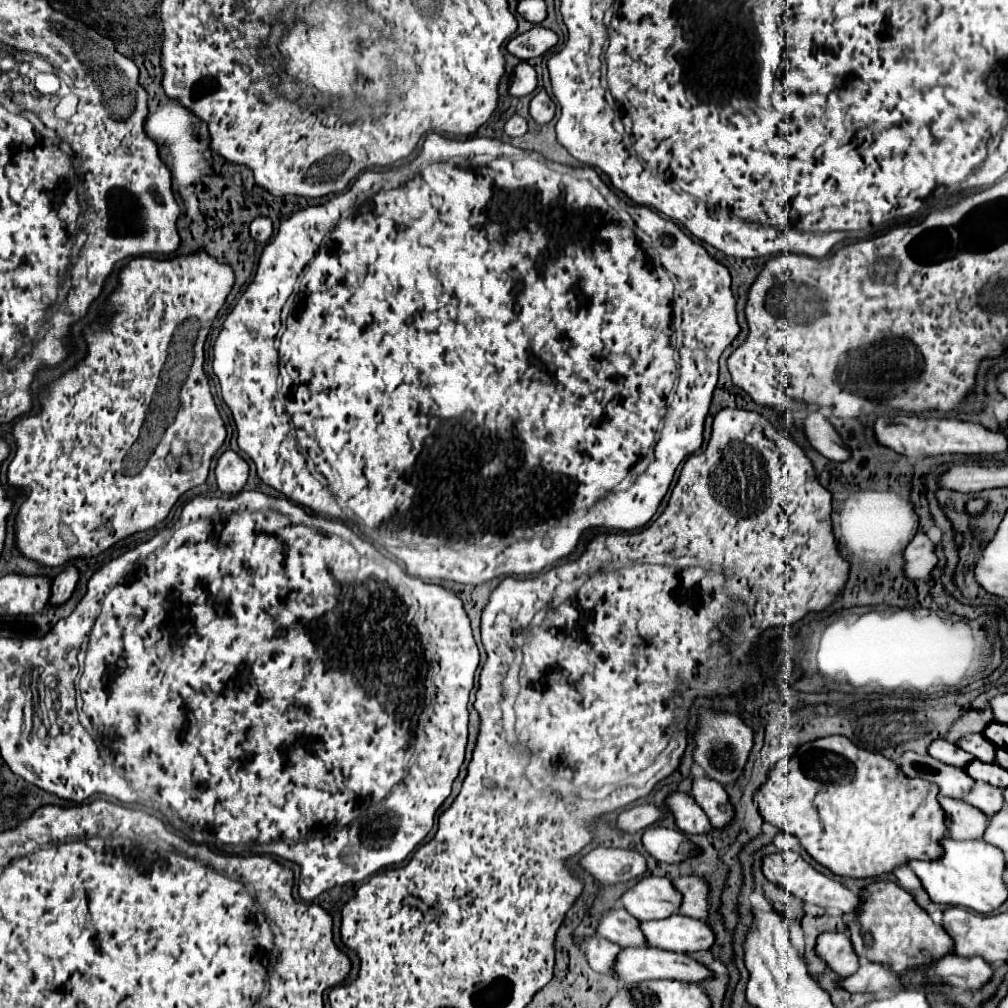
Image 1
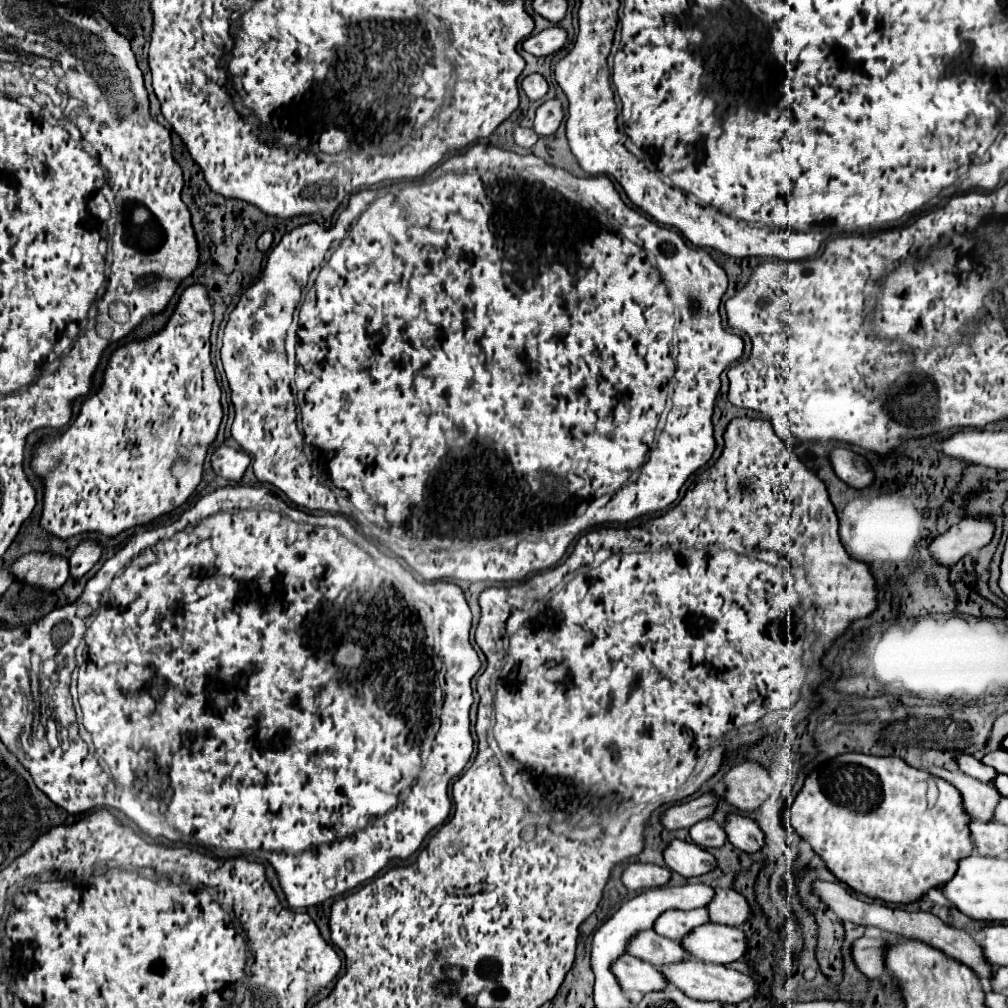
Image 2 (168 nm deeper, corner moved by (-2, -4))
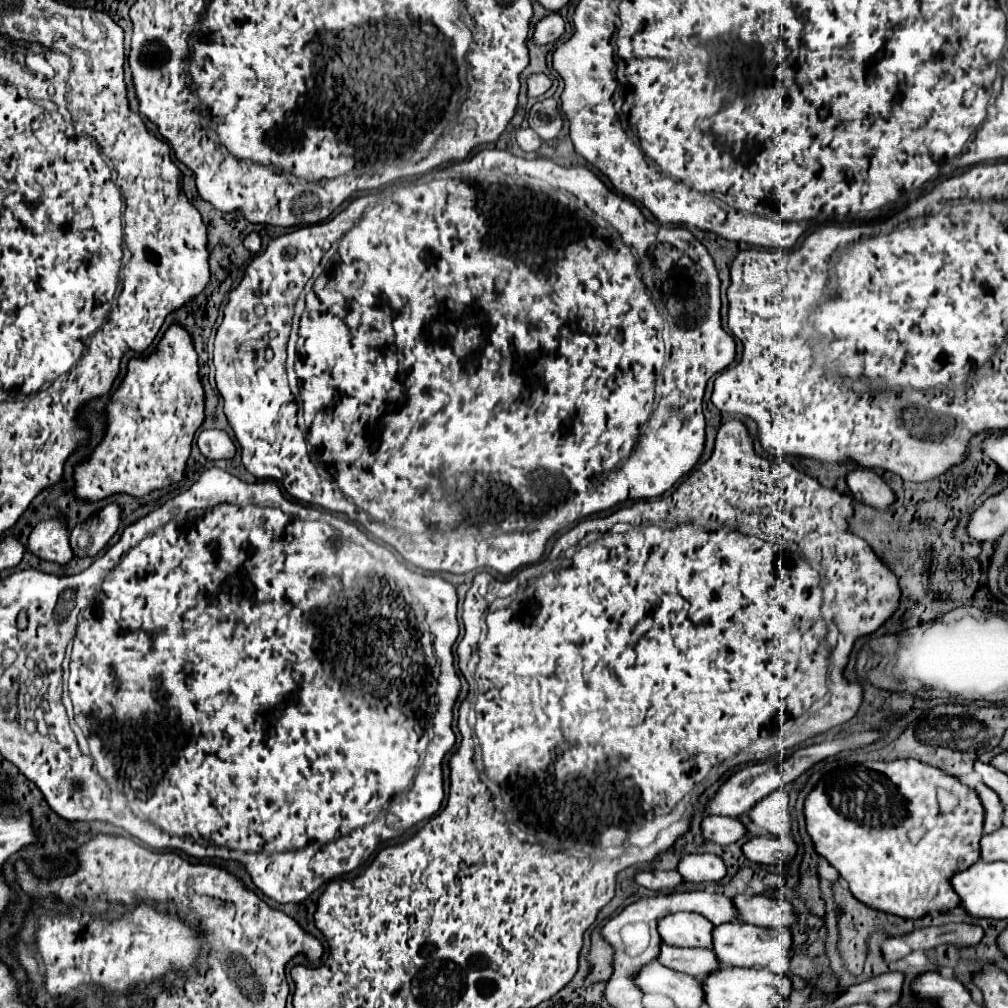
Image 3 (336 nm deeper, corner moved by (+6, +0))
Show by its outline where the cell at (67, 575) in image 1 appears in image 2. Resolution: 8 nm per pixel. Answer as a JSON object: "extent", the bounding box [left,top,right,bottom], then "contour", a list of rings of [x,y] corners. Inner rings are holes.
{"extent":[70,540,102,578],"contour":[[[82,540],[70,554],[70,576],[82,578],[102,556],[102,544],[98,540]]]}

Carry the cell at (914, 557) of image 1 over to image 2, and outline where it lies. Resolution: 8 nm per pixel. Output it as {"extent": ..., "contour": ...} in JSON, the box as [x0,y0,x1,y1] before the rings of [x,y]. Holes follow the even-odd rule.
{"extent":[930,516,996,566],"contour":[[[966,516],[960,524],[952,526],[946,534],[938,536],[930,544],[934,560],[944,566],[954,566],[970,552],[978,552],[994,538],[996,526],[988,516]]]}

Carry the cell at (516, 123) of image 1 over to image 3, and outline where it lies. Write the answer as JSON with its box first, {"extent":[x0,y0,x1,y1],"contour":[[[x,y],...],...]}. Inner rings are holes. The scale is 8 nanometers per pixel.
{"extent":[516,128,540,152],"contour":[[[518,128],[516,130],[516,142],[518,142],[518,146],[522,148],[522,150],[526,150],[526,152],[534,152],[538,146],[540,146],[540,136],[534,132],[534,130],[530,130],[530,128]]]}

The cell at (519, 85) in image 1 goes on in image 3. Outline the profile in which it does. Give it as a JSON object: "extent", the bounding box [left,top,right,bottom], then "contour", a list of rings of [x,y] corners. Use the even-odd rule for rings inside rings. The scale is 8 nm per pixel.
{"extent":[526,74,552,98],"contour":[[[532,74],[526,80],[526,84],[528,84],[528,96],[538,98],[538,96],[542,96],[552,86],[552,80],[546,74]]]}

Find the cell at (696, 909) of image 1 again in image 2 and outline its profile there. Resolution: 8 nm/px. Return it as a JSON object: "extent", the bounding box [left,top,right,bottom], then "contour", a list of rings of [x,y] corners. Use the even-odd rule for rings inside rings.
{"extent":[708,888,752,926],"contour":[[[716,888],[716,900],[708,904],[708,912],[712,916],[712,922],[728,926],[742,926],[752,918],[748,900],[740,892],[724,888]]]}

